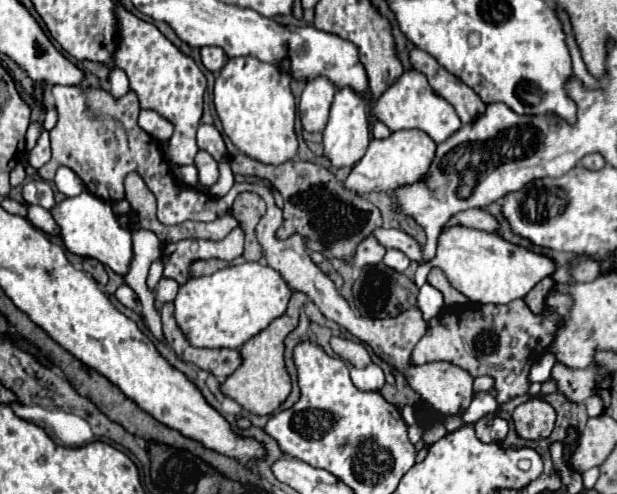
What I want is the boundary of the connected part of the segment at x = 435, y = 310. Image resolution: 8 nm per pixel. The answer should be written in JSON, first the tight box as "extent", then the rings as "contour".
{"extent":[415,285,443,321],"contour":[[[423,285],[421,291],[419,291],[419,299],[417,299],[415,307],[419,307],[419,311],[423,313],[425,321],[433,319],[443,309],[443,295],[441,295],[441,291],[437,291],[431,285]]]}

